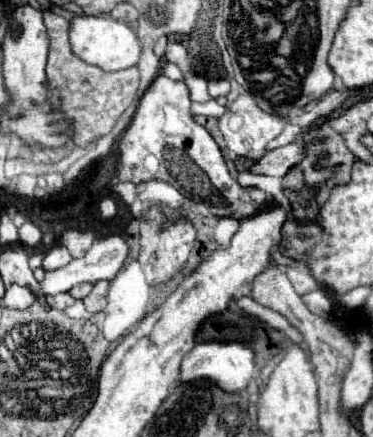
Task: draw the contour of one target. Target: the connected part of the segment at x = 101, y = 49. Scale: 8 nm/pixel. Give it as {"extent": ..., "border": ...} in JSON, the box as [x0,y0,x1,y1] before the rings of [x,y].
{"extent":[69,16,167,72],"border":[[[75,16],[75,18],[71,18],[71,20],[69,20],[69,42],[71,42],[71,48],[73,48],[73,54],[75,54],[75,56],[77,56],[77,58],[81,58],[81,60],[83,60],[83,62],[87,62],[87,64],[93,64],[93,66],[99,66],[99,68],[101,68],[101,70],[107,70],[107,72],[117,72],[117,70],[125,70],[125,68],[131,68],[131,66],[135,66],[135,64],[137,64],[137,62],[139,62],[139,56],[141,56],[141,52],[143,52],[143,46],[145,46],[145,44],[143,44],[143,42],[141,42],[141,36],[145,36],[145,38],[149,38],[149,40],[153,40],[153,38],[157,38],[157,40],[155,40],[155,44],[156,44],[156,42],[158,41],[158,37],[162,37],[165,35],[167,35],[167,34],[161,34],[161,36],[157,36],[157,34],[153,34],[153,32],[151,32],[151,26],[149,26],[149,24],[147,24],[147,22],[143,22],[143,16],[140,16],[138,27],[135,30],[131,30],[131,28],[129,28],[129,26],[127,26],[127,24],[125,24],[125,22],[119,22],[119,20],[113,20],[113,18],[105,18],[105,16]]]}

